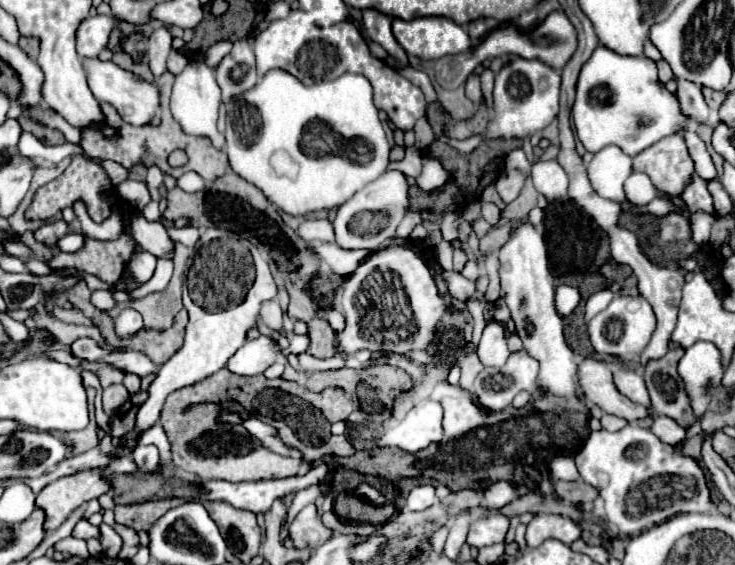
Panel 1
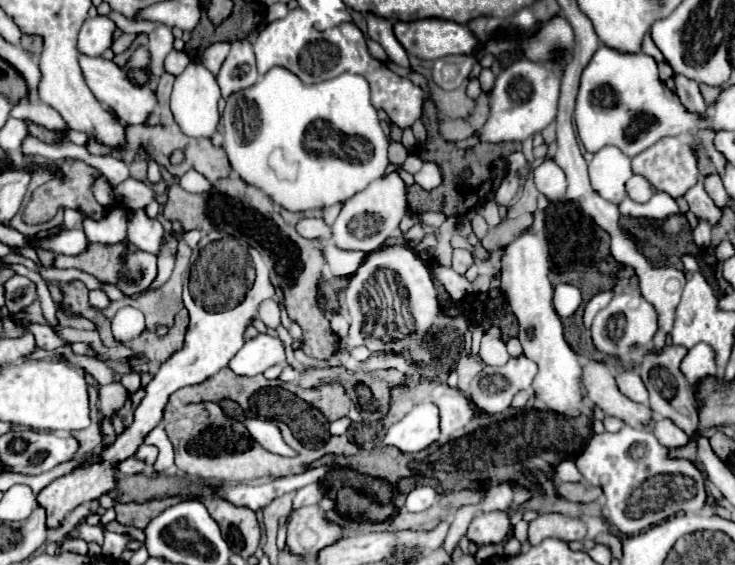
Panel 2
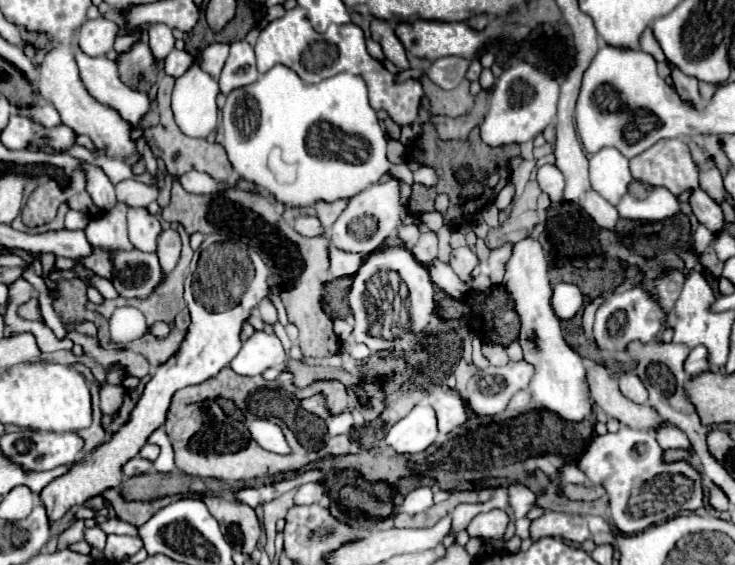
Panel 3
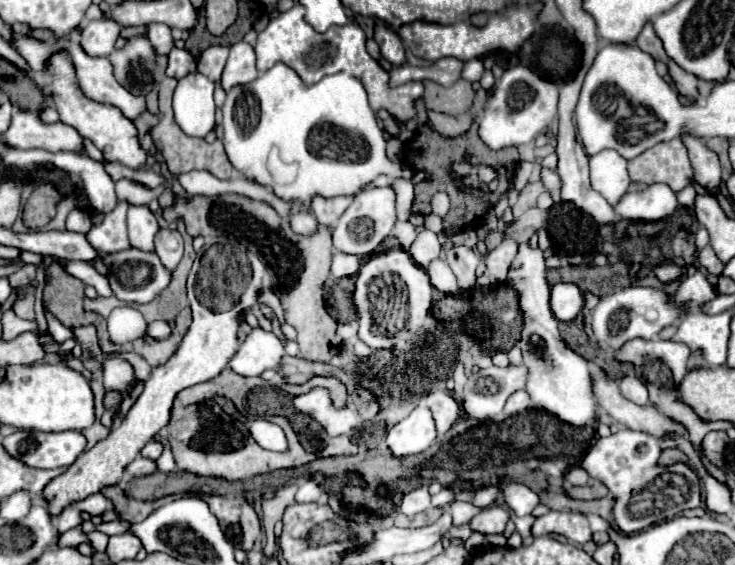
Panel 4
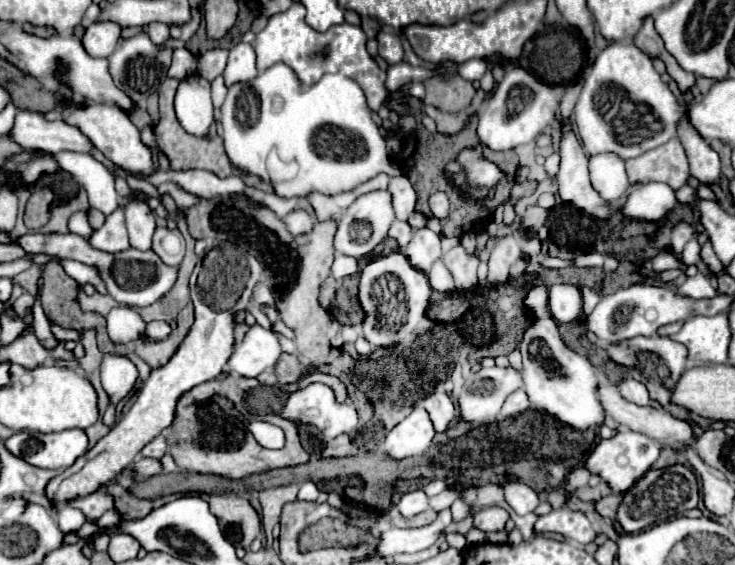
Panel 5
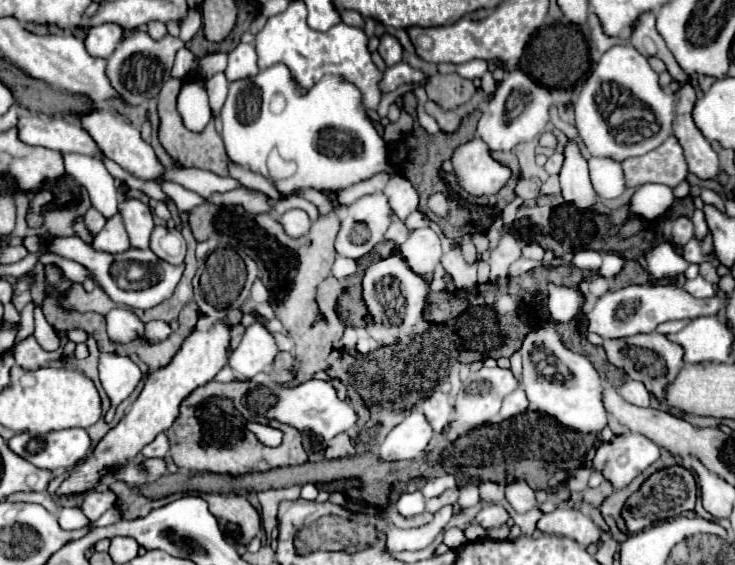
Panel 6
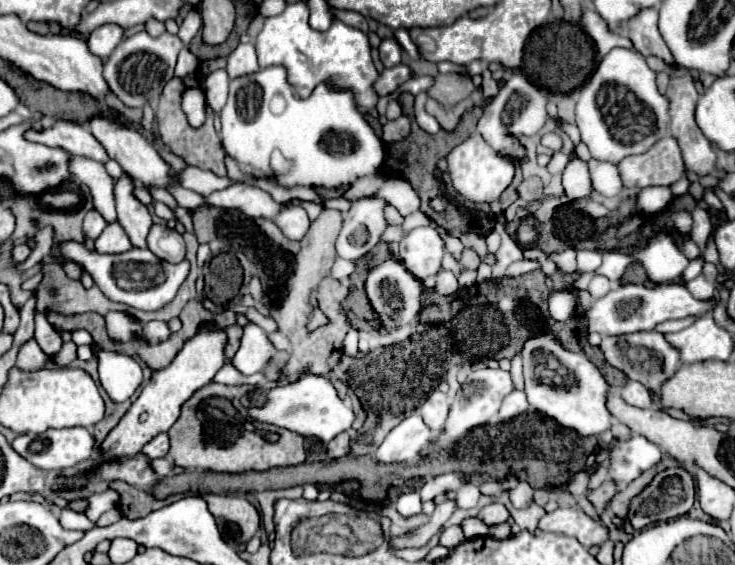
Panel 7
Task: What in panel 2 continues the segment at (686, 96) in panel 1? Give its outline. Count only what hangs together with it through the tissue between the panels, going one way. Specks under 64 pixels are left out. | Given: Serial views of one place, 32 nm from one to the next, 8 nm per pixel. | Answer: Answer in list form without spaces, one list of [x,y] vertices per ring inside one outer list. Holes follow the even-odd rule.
[[[674,74],[674,82],[676,82],[676,94],[686,108],[692,108],[692,112],[700,112],[700,114],[704,114],[708,110],[702,94],[698,90],[698,84],[694,80],[690,80],[682,74]]]

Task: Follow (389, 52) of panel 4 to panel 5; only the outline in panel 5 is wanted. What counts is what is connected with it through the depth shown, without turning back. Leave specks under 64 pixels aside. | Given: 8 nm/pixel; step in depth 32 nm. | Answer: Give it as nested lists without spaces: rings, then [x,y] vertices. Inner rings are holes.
[[[382,30],[378,34],[378,54],[392,66],[392,64],[398,64],[402,62],[402,56],[404,56],[404,48],[402,48],[402,42],[396,34],[390,34],[386,30]]]

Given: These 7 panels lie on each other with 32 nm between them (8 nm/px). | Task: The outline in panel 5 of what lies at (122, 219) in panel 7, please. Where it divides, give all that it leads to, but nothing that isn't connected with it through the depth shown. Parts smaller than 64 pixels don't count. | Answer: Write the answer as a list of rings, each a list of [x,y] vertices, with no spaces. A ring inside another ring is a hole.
[[[130,200],[124,206],[126,228],[130,236],[130,246],[138,250],[148,250],[152,246],[152,232],[156,230],[154,214],[146,202]]]

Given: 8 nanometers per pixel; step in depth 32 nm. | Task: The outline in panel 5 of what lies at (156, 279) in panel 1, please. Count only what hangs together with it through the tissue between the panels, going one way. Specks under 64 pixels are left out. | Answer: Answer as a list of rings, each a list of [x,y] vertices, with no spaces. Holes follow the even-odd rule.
[[[156,228],[152,236],[152,250],[160,256],[160,260],[164,260],[164,264],[180,266],[186,252],[186,244],[180,230]]]

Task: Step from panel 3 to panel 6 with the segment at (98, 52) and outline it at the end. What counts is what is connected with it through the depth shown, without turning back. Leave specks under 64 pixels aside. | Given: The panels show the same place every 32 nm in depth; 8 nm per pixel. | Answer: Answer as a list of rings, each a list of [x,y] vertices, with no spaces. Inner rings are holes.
[[[100,24],[88,30],[88,36],[84,42],[92,56],[108,58],[118,46],[118,42],[122,40],[122,36],[124,36],[124,30],[118,24]]]

